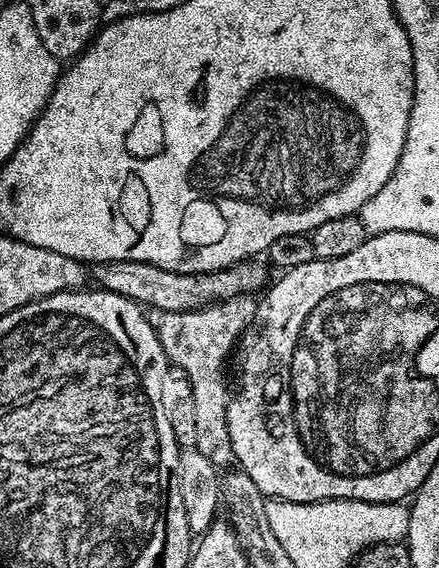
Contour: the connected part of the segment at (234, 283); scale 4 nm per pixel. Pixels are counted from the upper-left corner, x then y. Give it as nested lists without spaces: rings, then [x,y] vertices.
[[[251,258],[242,260],[238,264],[231,264],[229,268],[222,268],[218,272],[180,274],[172,270],[164,270],[160,266],[152,266],[148,262],[113,260],[93,265],[89,269],[88,276],[105,292],[127,296],[139,306],[145,306],[147,309],[158,308],[159,313],[183,312],[193,308],[205,308],[207,304],[217,304],[219,300],[227,300],[233,296],[257,293],[257,288],[261,289],[267,283],[267,265],[257,264],[258,262],[257,259]]]

